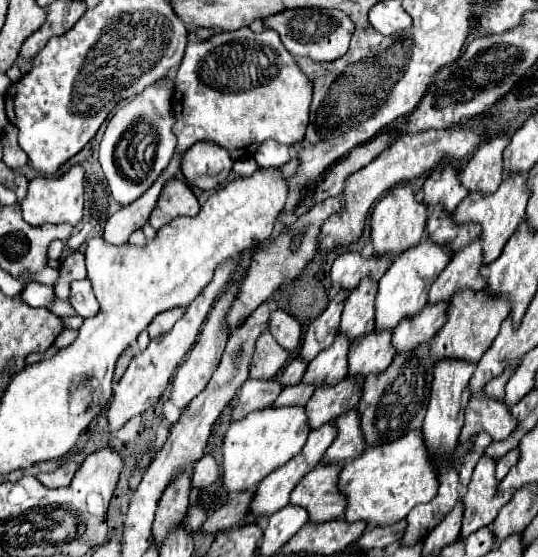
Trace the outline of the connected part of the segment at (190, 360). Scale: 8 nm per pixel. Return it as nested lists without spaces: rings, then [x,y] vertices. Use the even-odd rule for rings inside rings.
[[[239,283],[229,285],[227,291],[221,295],[221,299],[215,303],[215,307],[211,309],[211,313],[209,313],[209,317],[207,317],[207,323],[203,325],[203,329],[201,329],[201,333],[199,333],[197,343],[195,343],[193,349],[187,353],[185,361],[179,365],[179,369],[177,369],[175,377],[173,377],[169,399],[171,399],[173,405],[177,405],[179,409],[185,409],[185,407],[207,387],[211,375],[215,373],[215,369],[217,369],[217,365],[219,365],[219,361],[221,361],[221,355],[223,355],[223,349],[221,349],[221,347],[225,347],[225,343],[227,343],[227,333],[223,331],[221,323],[223,323],[223,317],[225,317],[227,309],[231,307],[231,301],[233,301],[233,297],[235,297],[237,287],[239,287]]]

